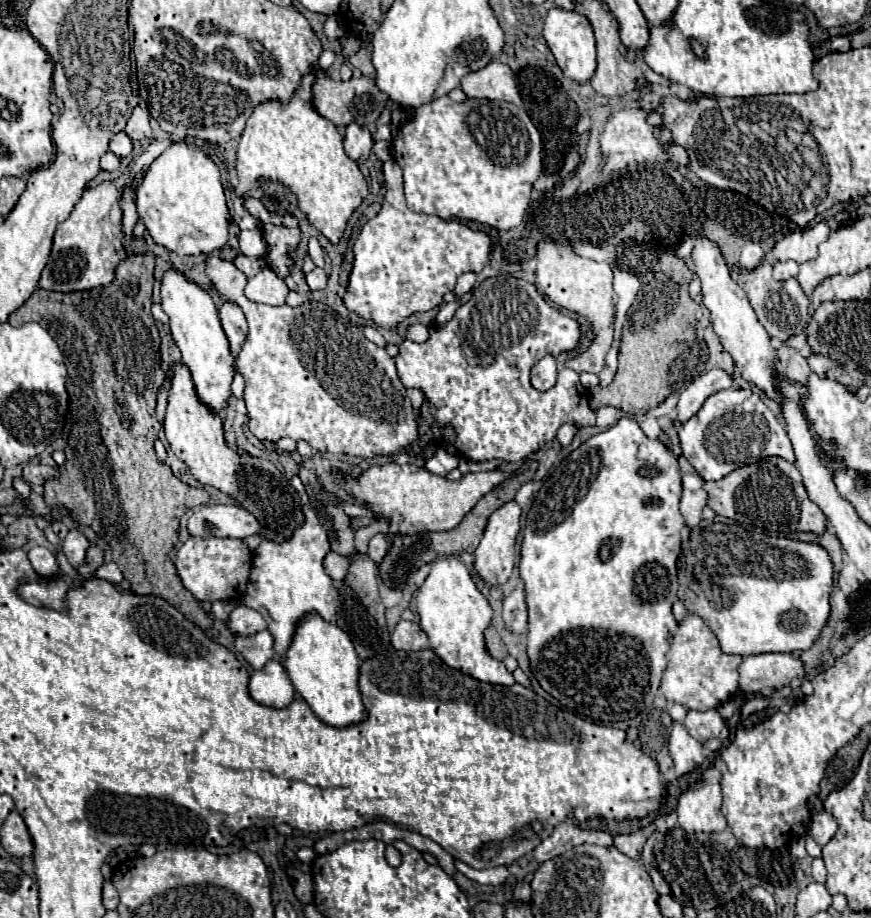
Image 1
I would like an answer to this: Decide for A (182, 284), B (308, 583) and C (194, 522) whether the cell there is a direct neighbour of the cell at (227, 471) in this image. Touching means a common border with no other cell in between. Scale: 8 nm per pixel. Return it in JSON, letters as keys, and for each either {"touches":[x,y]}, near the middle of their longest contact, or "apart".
{"A":{"touches":[194,388]},"B":{"touches":[299,504]},"C":{"touches":[251,513]}}

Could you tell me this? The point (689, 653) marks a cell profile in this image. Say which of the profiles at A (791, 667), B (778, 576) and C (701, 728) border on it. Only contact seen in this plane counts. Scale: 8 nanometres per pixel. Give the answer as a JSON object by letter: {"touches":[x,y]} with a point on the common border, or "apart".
{"A":{"touches":[738,675]},"B":{"touches":[714,635]},"C":{"touches":[699,709]}}

